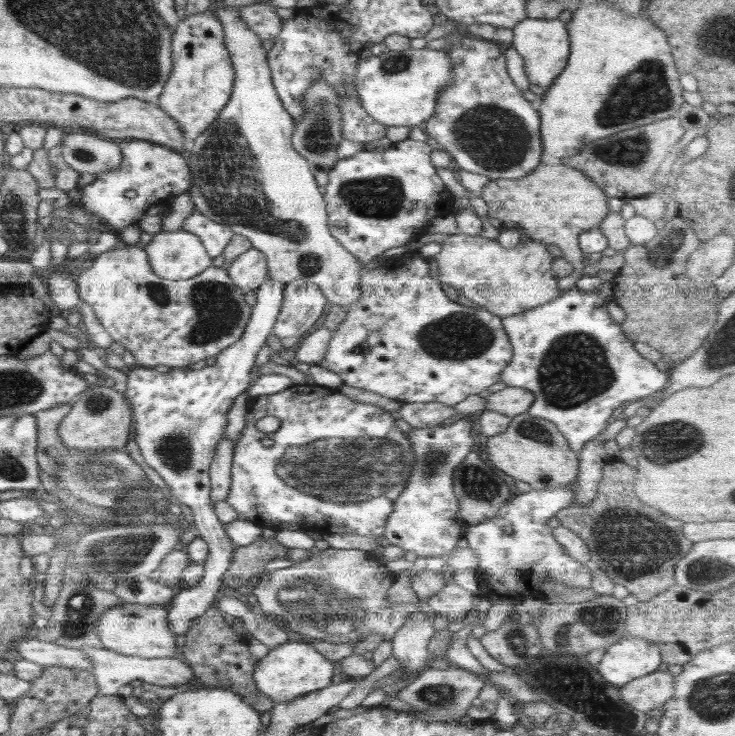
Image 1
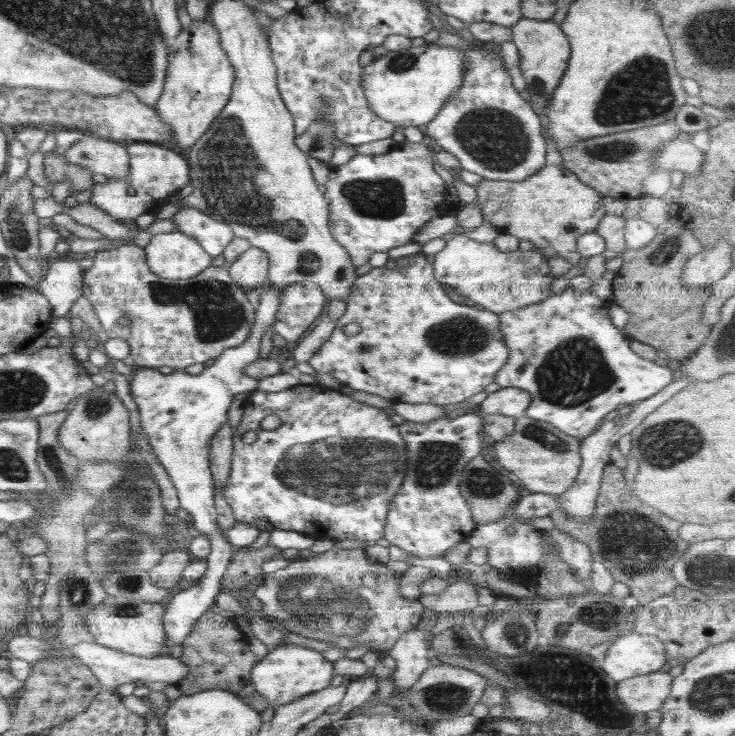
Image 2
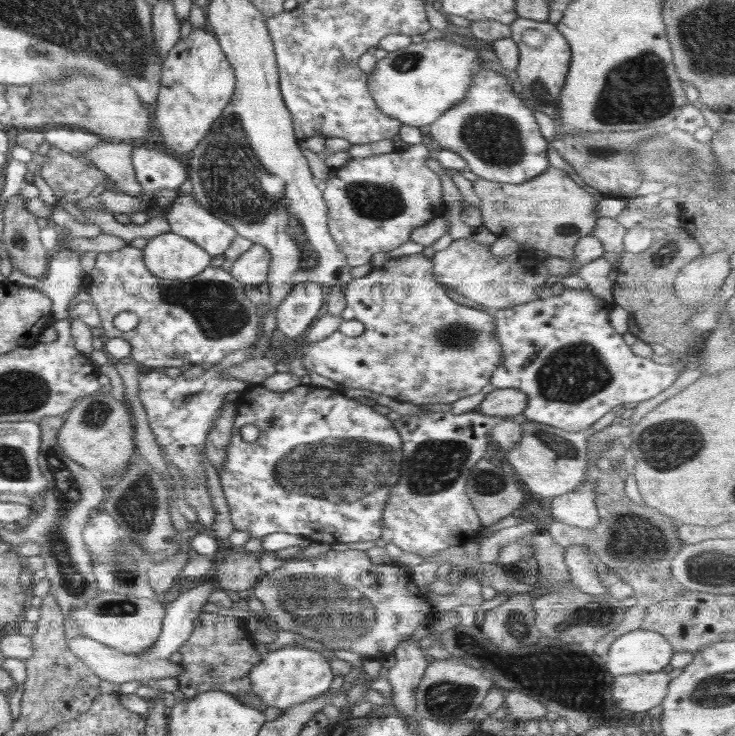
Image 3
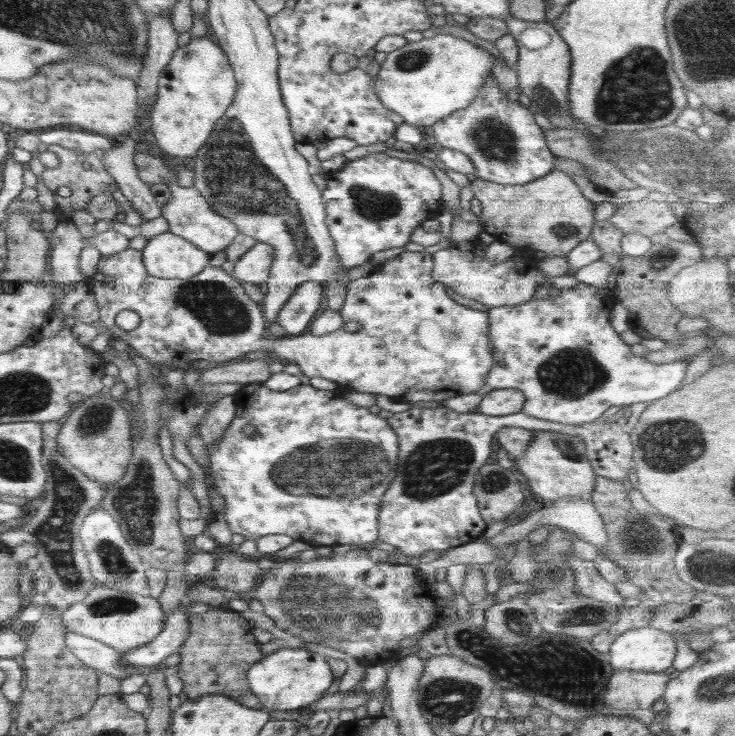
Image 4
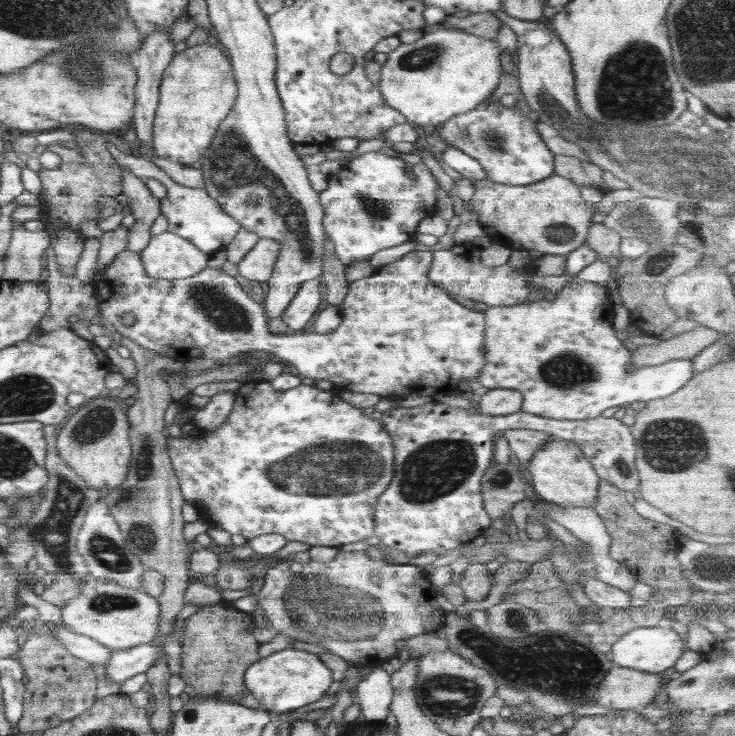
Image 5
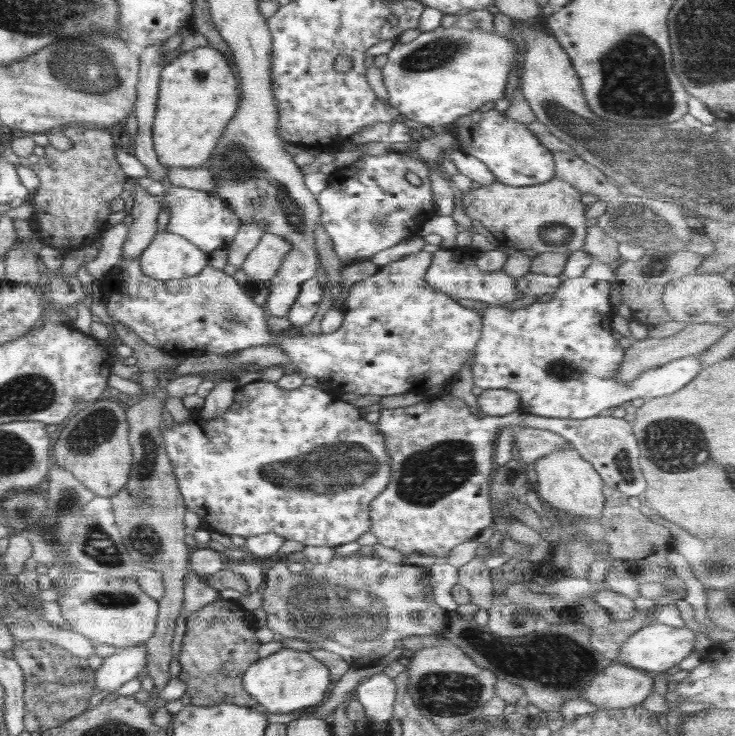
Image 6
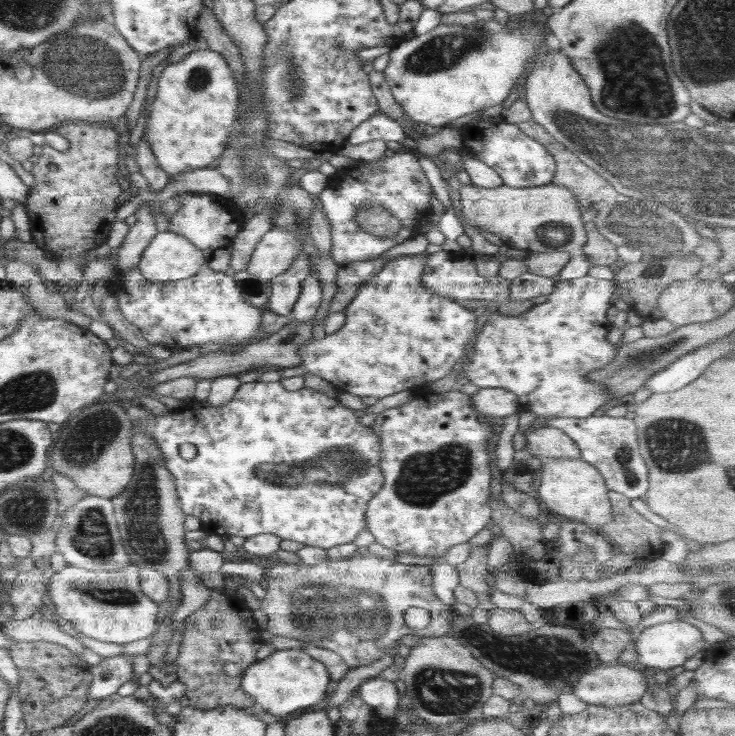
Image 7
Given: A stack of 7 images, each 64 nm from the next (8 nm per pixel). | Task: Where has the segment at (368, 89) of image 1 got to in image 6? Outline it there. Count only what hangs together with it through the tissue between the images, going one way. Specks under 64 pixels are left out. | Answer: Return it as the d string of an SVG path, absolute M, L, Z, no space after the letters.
M440 25L438 28L431 30L430 32L421 33L416 39L408 43L396 42L396 44L388 52L387 63L381 68L381 73L383 74L383 81L388 90L389 102L393 108L400 111L402 115L406 115L406 118L410 120L415 120L420 124L420 126L427 125L432 127L434 125L438 126L448 126L450 123L454 122L460 116L466 116L471 112L476 111L486 102L496 102L504 96L505 88L507 87L507 82L509 81L510 70L516 68L516 60L522 56L522 50L520 50L520 44L514 41L514 39L509 39L499 35L494 28L494 31L463 29L452 25L450 28L444 28Z

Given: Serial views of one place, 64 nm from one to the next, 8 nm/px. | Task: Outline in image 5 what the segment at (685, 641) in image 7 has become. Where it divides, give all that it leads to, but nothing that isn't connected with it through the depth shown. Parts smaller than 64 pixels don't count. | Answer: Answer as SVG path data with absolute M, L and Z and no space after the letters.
M659 625L632 630L612 645L610 660L614 667L624 667L645 671L646 673L661 673L667 668L674 667L682 656L685 641L680 638L678 632Z

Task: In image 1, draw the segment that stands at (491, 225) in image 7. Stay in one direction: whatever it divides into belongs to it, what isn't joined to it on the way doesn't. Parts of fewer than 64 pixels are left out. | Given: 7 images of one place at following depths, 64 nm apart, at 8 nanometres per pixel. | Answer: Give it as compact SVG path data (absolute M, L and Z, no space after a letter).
M561 162L540 164L522 179L491 181L477 195L488 205L488 217L501 222L500 229L514 228L524 232L531 240L558 246L573 267L569 276L558 279L560 293L576 289L576 282L584 276L585 267L579 236L586 230L598 227L610 212L608 196L590 177Z

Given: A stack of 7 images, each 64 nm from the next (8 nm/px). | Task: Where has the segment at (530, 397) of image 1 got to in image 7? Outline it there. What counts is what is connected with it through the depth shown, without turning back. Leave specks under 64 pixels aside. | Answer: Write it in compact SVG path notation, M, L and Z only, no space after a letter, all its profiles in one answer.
M480 389L472 395L471 400L472 406L487 417L504 418L514 415L522 409L517 396L506 389Z

